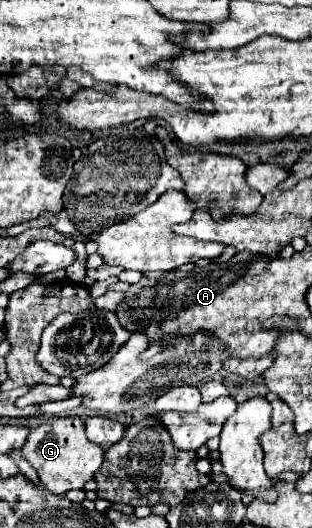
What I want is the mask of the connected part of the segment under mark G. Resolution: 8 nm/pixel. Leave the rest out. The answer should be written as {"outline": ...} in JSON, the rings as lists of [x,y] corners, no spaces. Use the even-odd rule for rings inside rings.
{"outline":[[[55,418],[31,428],[25,446],[21,446],[21,454],[37,470],[41,482],[53,494],[83,488],[103,464],[103,450],[87,440],[85,424],[79,418]]]}

